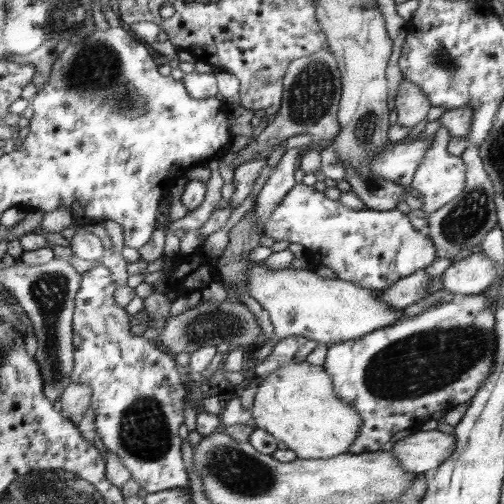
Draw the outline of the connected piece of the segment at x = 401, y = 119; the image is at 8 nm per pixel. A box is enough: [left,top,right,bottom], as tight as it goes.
[393,76,432,130]

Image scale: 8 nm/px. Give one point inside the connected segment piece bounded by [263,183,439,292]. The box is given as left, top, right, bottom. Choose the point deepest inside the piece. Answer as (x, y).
(373, 249)

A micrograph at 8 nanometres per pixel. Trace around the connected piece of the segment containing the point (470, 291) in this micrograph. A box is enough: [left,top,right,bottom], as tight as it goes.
[440,252,496,297]

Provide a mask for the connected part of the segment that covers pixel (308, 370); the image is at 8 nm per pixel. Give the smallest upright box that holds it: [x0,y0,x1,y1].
[252,357,363,460]

